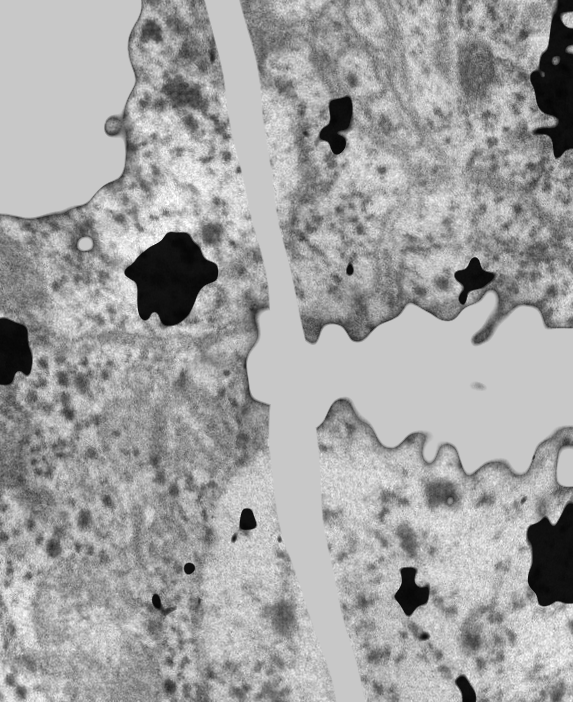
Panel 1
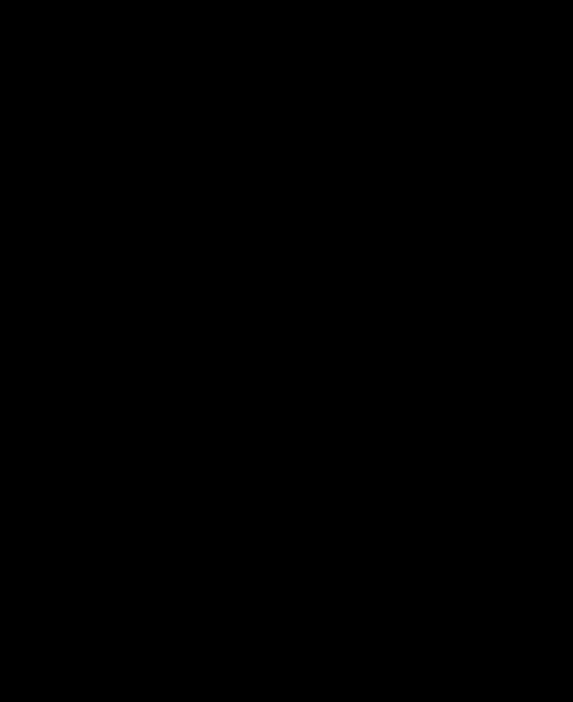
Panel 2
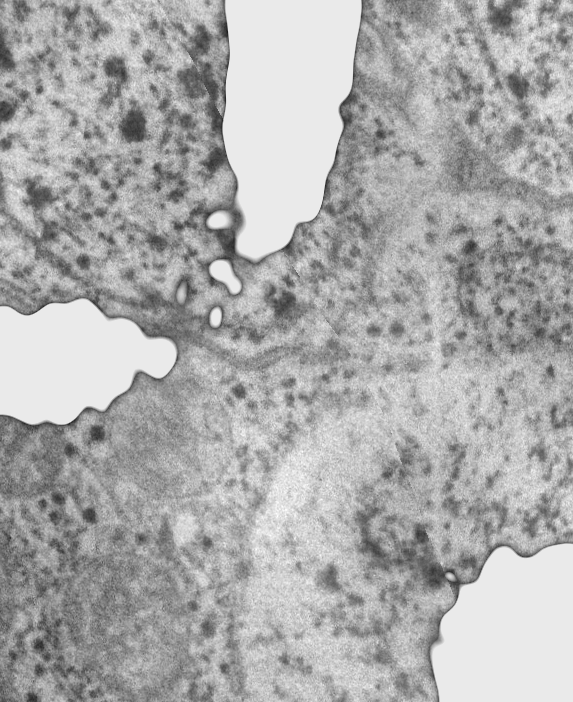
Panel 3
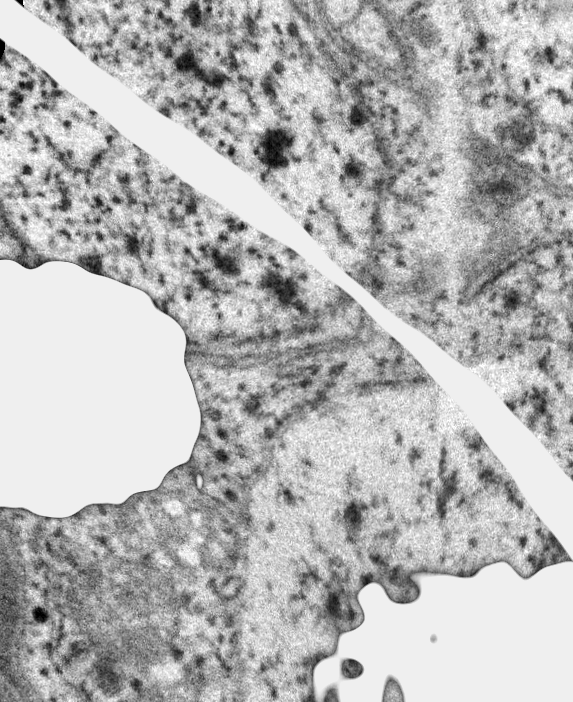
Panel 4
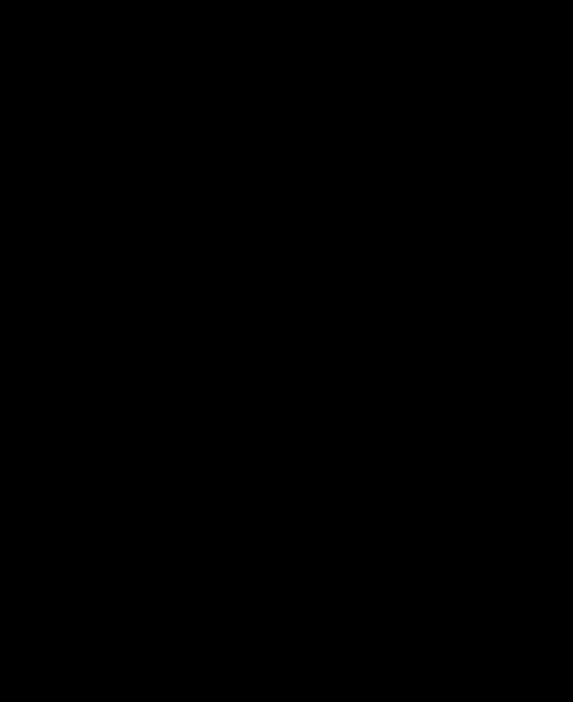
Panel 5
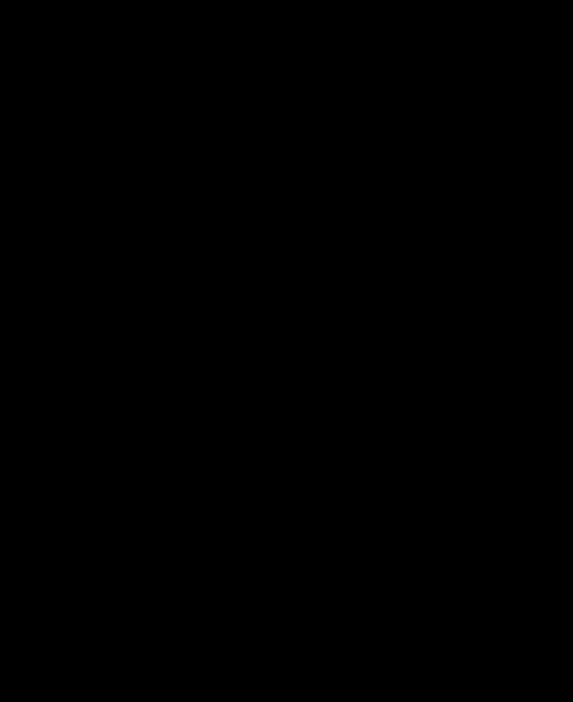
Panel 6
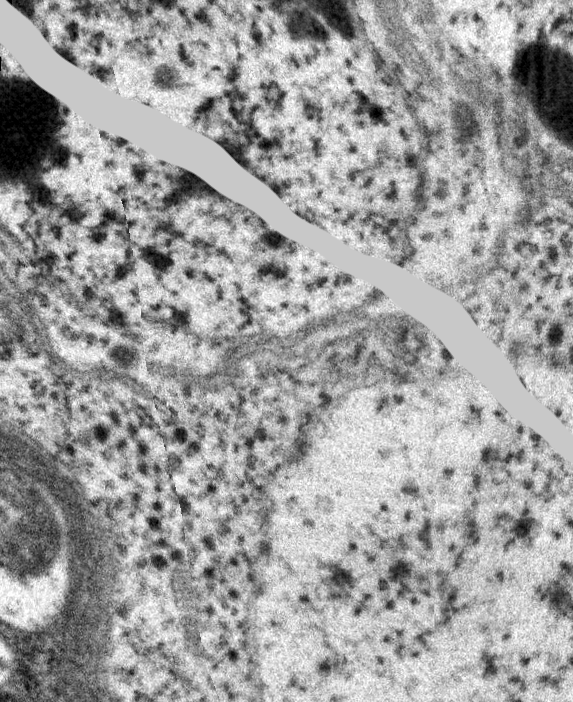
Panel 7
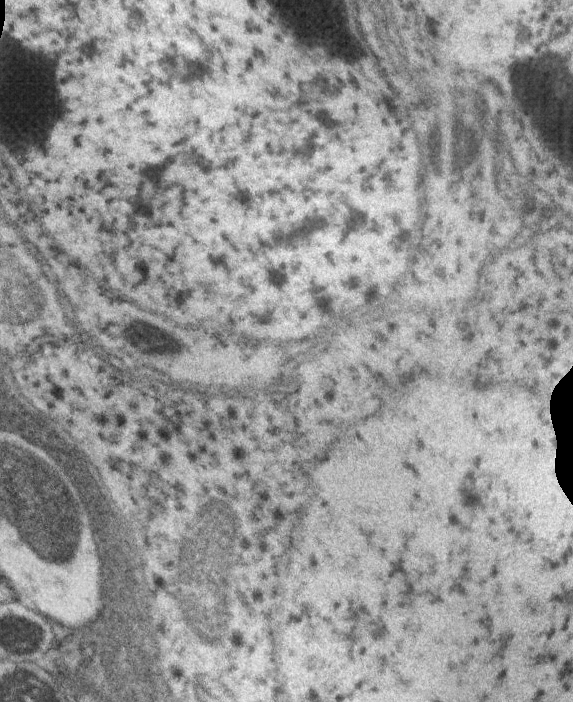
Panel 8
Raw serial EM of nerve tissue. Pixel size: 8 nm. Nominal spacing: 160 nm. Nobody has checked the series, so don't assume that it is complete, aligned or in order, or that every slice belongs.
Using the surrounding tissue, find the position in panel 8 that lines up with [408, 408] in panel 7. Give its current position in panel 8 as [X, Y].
[422, 409]

